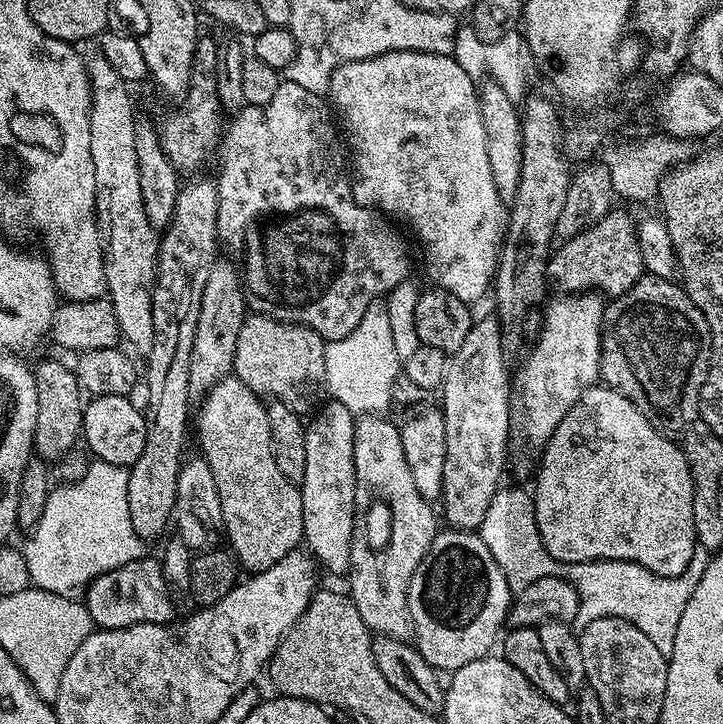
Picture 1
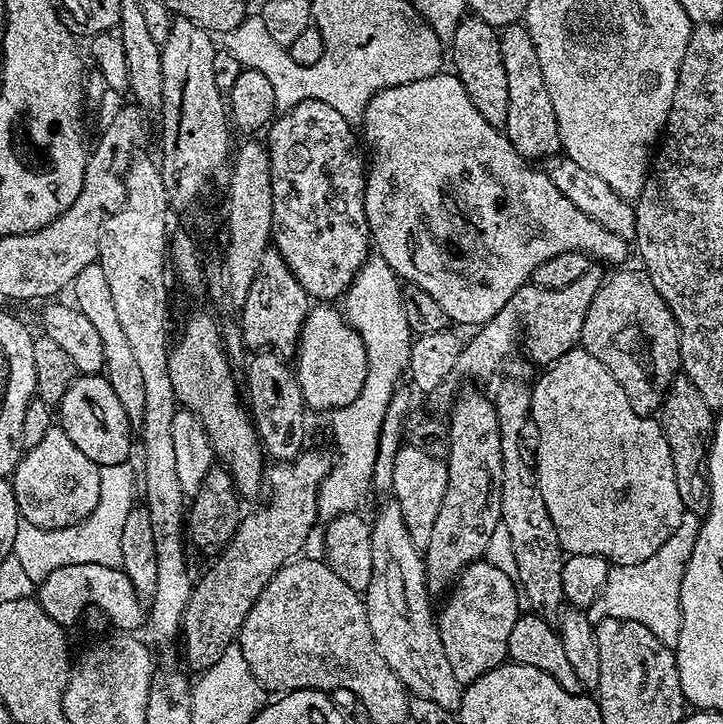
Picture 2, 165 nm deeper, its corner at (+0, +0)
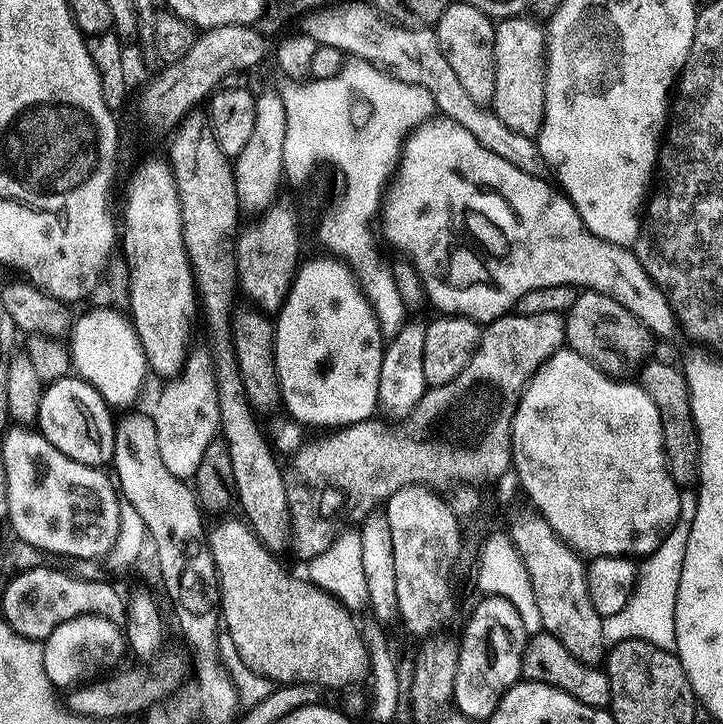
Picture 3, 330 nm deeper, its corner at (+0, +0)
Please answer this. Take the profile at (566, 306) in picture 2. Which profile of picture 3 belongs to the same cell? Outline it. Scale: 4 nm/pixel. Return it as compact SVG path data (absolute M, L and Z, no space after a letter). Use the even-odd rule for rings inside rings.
M551 310L542 314L522 315L509 313L485 325L481 331L479 346L462 374L453 379L456 384L500 384L504 392L512 384L527 384L541 364L559 352L565 343L563 315Z

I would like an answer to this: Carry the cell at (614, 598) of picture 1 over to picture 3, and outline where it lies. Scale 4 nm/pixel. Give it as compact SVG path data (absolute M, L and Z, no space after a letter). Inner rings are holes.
M695 487L680 488L679 518L665 534L664 541L653 552L648 553L646 559L639 565L636 586L626 606L622 606L618 614L604 617L602 634L605 645L611 646L623 640L645 640L667 652L676 651L674 602L678 598L678 582L682 582L682 558L686 558L686 542L690 538L690 526L698 510L696 494Z

